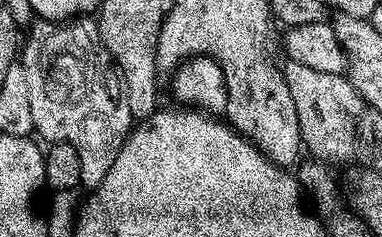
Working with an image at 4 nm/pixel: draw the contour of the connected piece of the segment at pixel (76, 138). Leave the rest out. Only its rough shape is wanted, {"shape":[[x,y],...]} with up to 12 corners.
{"shape":[[91,17],[36,20],[18,62],[35,133],[91,192],[134,129]]}

